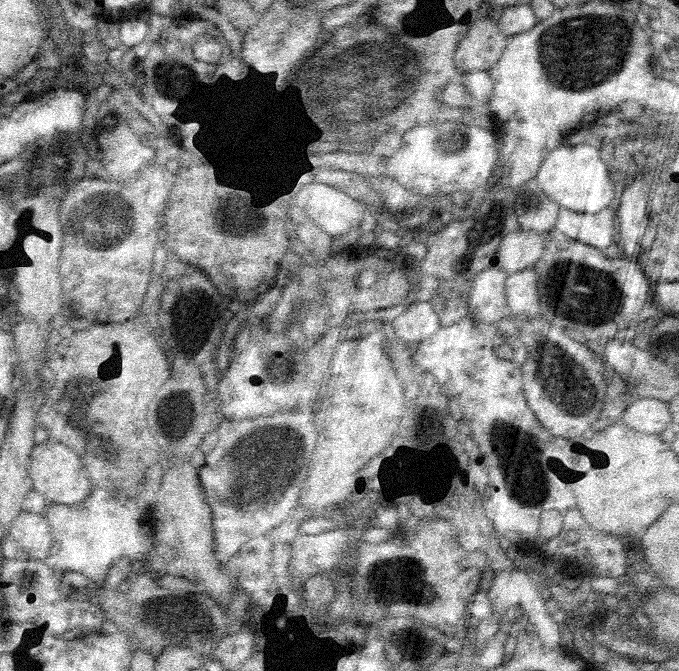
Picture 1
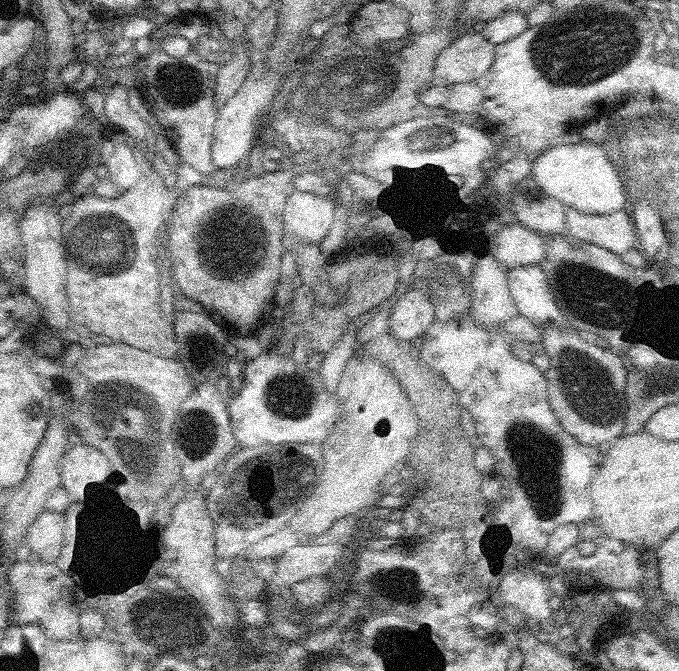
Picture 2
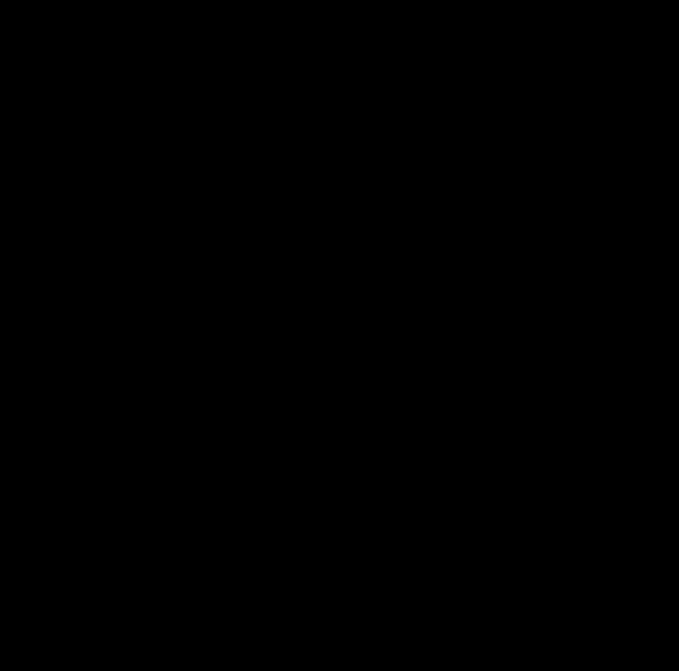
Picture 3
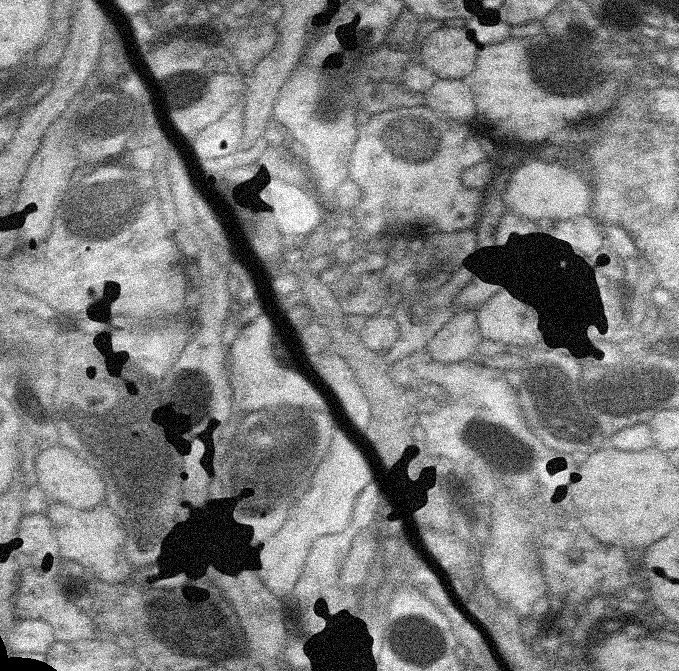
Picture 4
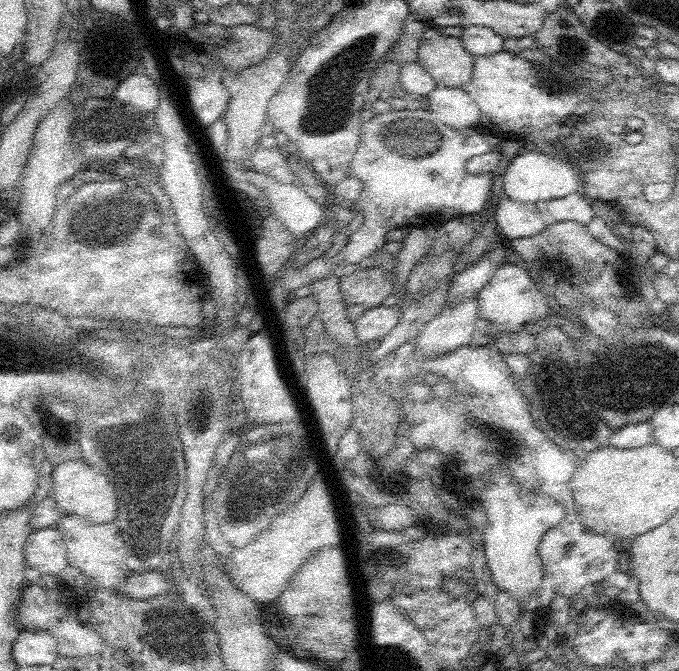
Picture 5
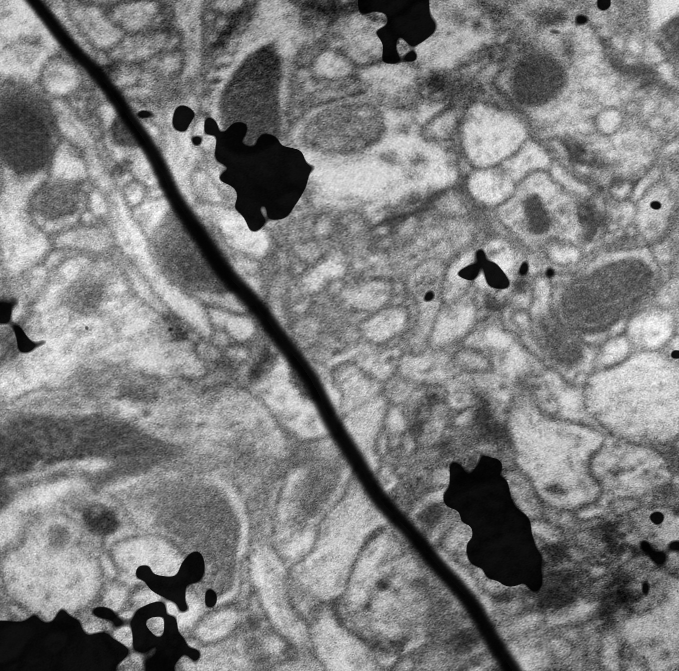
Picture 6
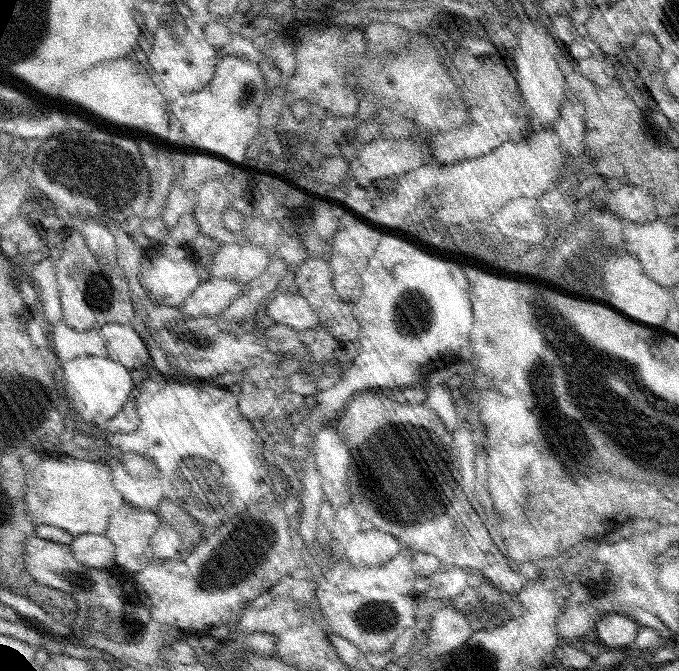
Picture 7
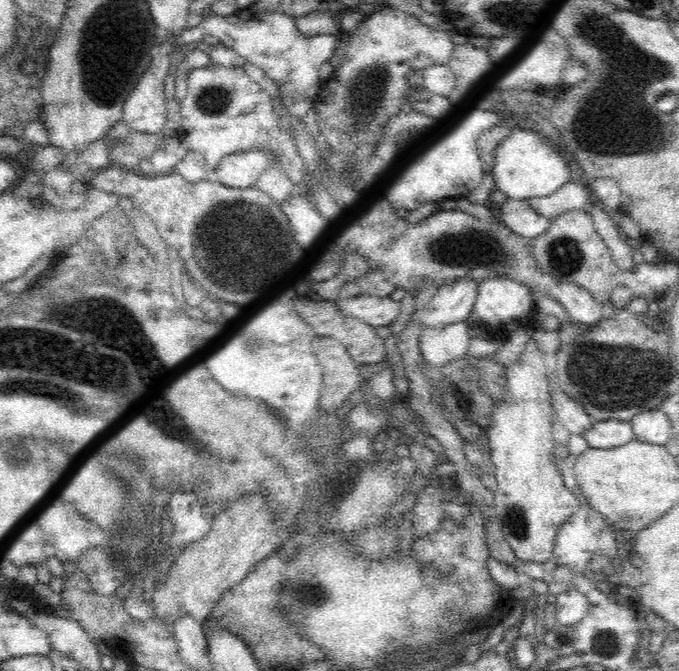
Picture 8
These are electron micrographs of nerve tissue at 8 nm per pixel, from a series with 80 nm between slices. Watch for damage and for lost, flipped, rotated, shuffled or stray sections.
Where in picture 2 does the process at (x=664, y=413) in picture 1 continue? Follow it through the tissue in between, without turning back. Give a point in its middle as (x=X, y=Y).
(x=672, y=422)

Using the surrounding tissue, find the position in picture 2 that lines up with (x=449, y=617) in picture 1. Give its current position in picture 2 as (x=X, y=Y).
(x=448, y=626)

